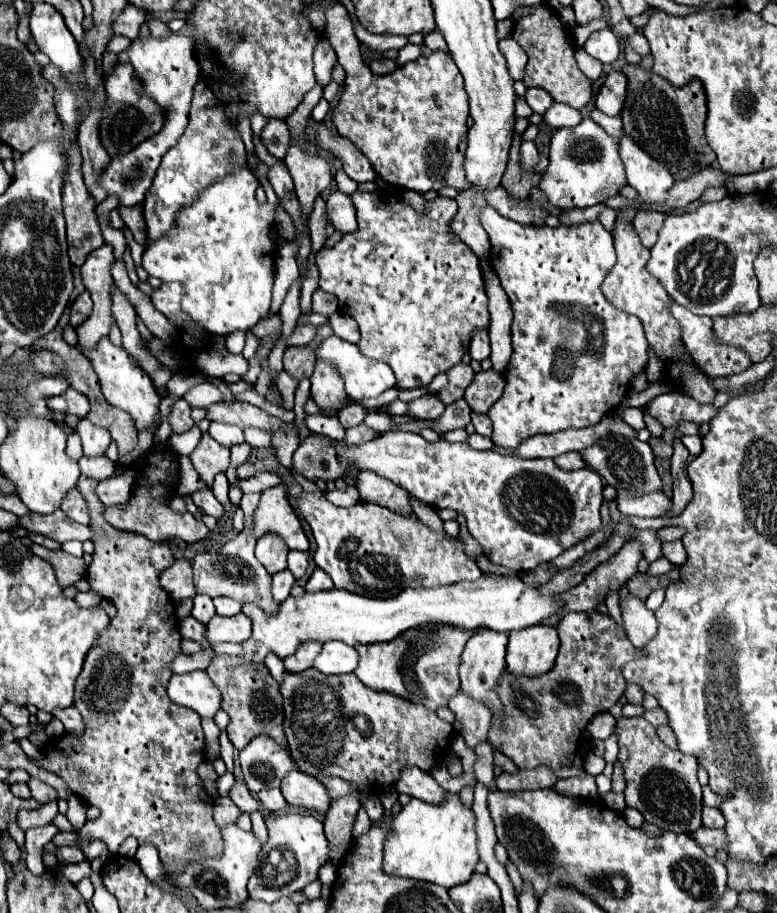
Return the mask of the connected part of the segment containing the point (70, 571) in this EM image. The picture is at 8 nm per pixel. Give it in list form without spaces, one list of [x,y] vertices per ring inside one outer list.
[[[32,544],[30,550],[36,552],[36,556],[48,560],[48,564],[54,568],[56,580],[58,580],[58,584],[60,584],[62,588],[66,588],[66,586],[70,586],[72,582],[84,578],[84,572],[86,572],[84,558],[70,556],[70,554],[64,552],[64,550],[48,550],[48,548],[38,546],[38,544]]]

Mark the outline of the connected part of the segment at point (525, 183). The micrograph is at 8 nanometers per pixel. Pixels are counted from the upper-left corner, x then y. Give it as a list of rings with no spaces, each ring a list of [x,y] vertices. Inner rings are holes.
[[[514,135],[512,138],[512,148],[510,148],[510,160],[508,160],[508,168],[502,176],[500,186],[514,198],[528,198],[530,188],[538,186],[540,182],[540,174],[534,172],[524,172],[518,164],[518,148],[522,143],[522,135]]]

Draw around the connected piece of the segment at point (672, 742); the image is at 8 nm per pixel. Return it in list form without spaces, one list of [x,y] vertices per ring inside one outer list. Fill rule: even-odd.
[[[670,726],[658,728],[658,736],[660,736],[660,740],[662,740],[668,748],[678,750],[678,746],[676,746],[676,736],[674,736],[674,732],[672,732],[672,728],[670,728]]]

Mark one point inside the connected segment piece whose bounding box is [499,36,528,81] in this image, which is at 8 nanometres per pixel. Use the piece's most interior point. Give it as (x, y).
(516, 59)

